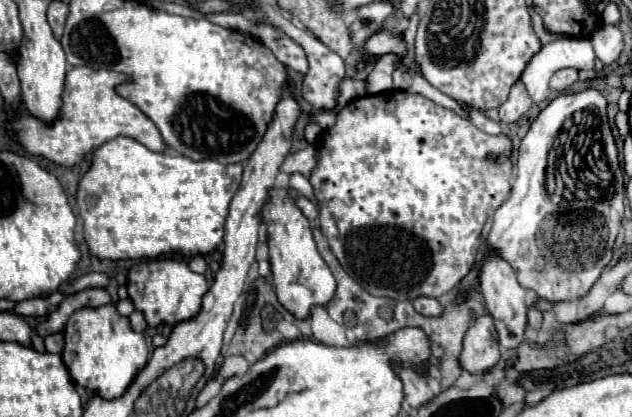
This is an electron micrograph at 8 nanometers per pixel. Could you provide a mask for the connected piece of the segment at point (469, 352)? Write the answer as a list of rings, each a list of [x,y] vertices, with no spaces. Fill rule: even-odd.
[[[483,314],[475,318],[475,322],[465,332],[459,362],[467,372],[477,374],[491,370],[497,364],[497,360],[499,360],[497,330],[493,318],[489,314]]]

